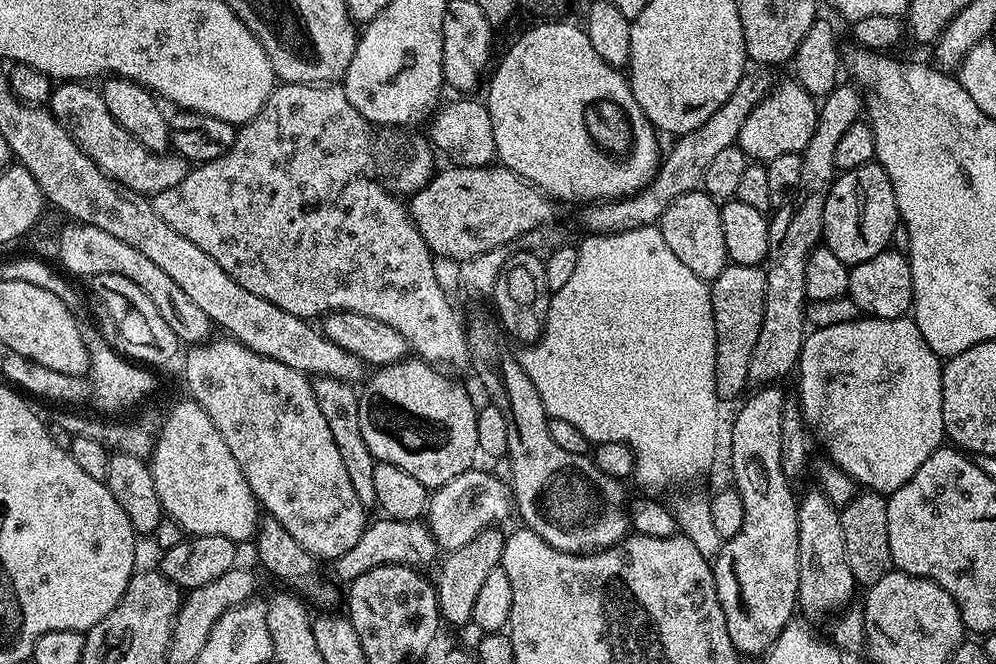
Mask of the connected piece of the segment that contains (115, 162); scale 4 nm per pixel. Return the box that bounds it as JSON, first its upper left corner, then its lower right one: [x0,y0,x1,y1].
[50,82,189,194]

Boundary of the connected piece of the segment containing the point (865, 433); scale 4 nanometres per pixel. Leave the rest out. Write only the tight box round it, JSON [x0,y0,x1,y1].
[798,316,945,494]

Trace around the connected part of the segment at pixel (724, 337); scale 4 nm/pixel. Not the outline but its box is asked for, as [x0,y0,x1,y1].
[711,263,766,402]

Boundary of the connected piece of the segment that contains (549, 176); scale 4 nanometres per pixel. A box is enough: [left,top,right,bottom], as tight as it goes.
[488,24,662,202]

